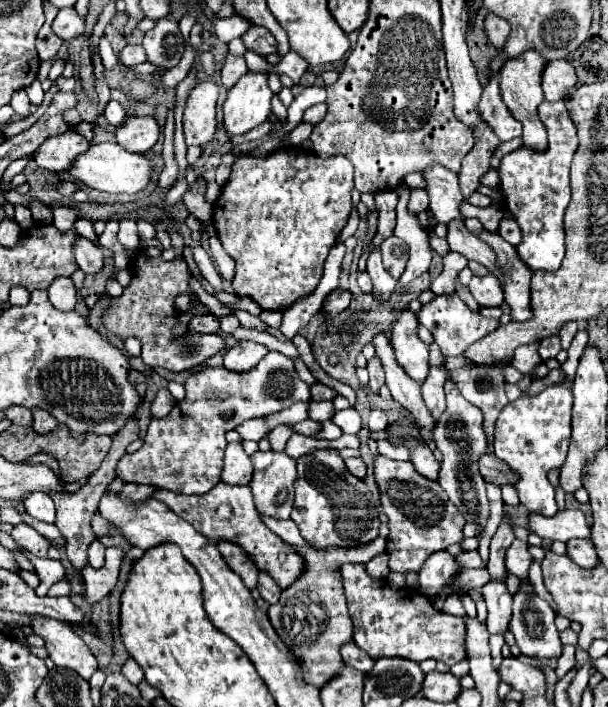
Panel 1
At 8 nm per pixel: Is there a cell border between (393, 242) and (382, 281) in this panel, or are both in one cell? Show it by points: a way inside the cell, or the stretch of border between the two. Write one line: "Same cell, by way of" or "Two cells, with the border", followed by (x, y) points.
Two cells, with the border (380, 247), (382, 251), (382, 262), (385, 266), (385, 269), (391, 274), (391, 277), (393, 277), (393, 279), (398, 280)

